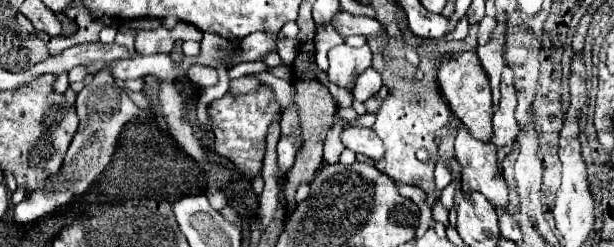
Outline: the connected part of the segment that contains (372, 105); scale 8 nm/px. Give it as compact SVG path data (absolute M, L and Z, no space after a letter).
M382 86L382 88L380 88L380 92L378 92L376 96L372 96L372 98L366 102L366 110L368 110L368 112L372 112L372 114L376 114L376 112L378 112L378 108L380 108L380 102L382 102L386 96L388 96L388 88L386 88L386 86Z

